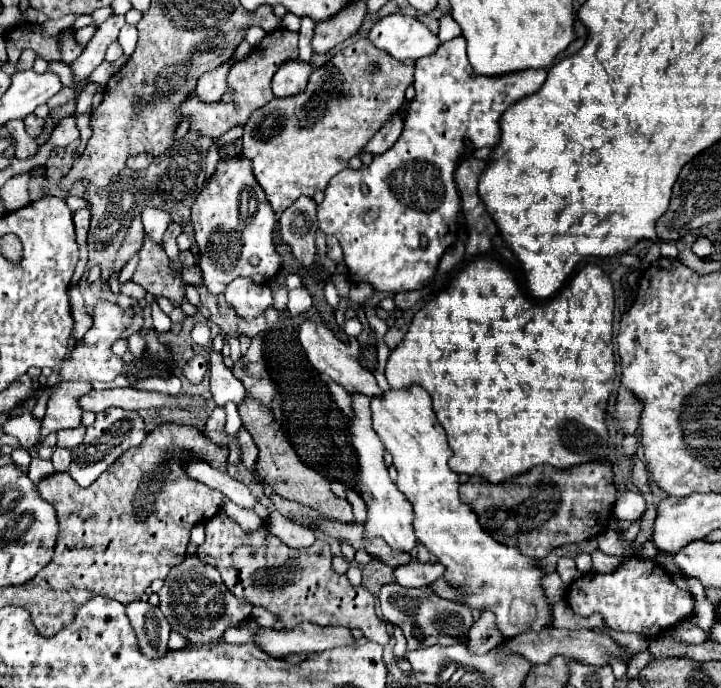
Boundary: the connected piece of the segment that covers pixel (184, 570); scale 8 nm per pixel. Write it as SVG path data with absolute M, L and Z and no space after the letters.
M187 556L179 566L171 568L169 576L165 578L165 586L157 592L159 608L169 620L171 630L185 634L189 630L207 632L209 642L217 642L225 628L237 626L251 616L251 608L247 600L235 598L229 588L225 588L217 568L197 560L197 556Z

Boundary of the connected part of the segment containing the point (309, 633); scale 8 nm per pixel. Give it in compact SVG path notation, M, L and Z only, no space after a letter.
M299 624L297 628L263 628L255 630L257 646L273 658L285 658L295 652L323 652L341 644L353 644L353 636L347 628Z

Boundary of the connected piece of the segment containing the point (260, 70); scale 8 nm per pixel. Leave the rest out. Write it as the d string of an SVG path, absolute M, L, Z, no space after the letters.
M277 28L269 32L253 48L251 56L249 56L249 64L247 58L233 62L229 74L227 74L227 90L233 94L231 102L219 100L219 102L203 102L195 92L187 96L187 100L183 100L183 104L177 106L177 116L179 122L185 118L191 118L191 128L193 132L201 134L201 136L209 136L213 140L217 140L221 134L225 134L227 130L235 128L235 126L243 126L249 120L249 114L261 106L265 106L269 100L273 100L273 92L271 92L271 78L277 72L277 68L281 64L285 64L285 60L293 60L297 58L297 32L289 32L285 28Z

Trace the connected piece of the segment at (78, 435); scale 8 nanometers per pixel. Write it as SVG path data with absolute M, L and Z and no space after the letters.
M83 426L73 428L73 430L59 430L57 432L57 446L63 446L63 448L73 450L75 446L81 444L83 438L85 438L85 428Z

